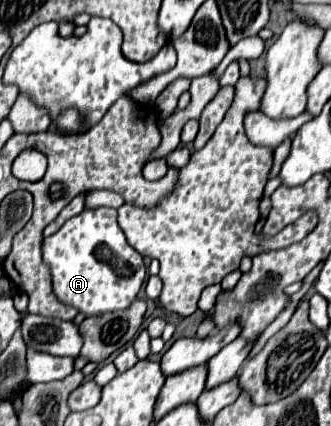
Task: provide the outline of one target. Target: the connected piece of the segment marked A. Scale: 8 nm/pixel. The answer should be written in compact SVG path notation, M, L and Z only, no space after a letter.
M112 207L84 209L82 213L68 219L54 235L46 237L44 239L44 263L50 267L50 273L54 275L52 281L54 281L56 297L64 305L78 309L86 317L130 307L130 303L136 299L140 287L146 281L144 259L138 251L134 251L134 247L128 245L128 239L116 221L116 209Z

